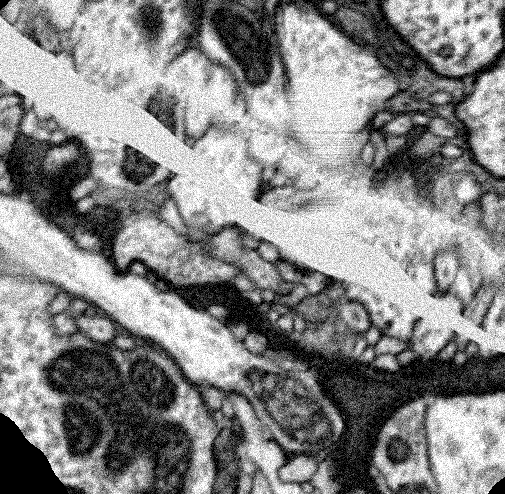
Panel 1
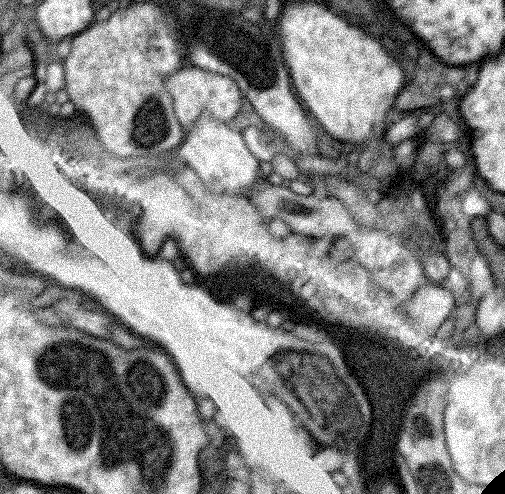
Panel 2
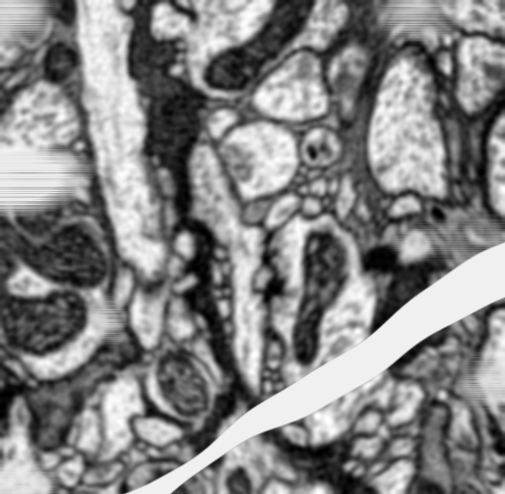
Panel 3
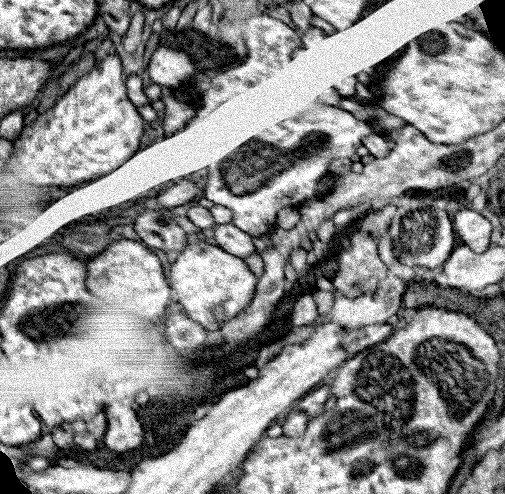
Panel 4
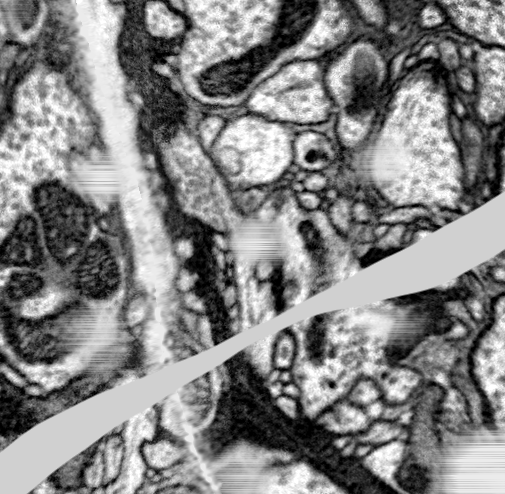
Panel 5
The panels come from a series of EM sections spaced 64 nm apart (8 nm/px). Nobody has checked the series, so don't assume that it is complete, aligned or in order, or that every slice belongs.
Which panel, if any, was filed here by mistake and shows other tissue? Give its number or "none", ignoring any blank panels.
none

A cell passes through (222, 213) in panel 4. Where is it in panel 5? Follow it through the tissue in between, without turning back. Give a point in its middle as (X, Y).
(312, 201)

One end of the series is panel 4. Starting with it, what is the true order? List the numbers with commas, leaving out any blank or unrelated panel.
4, 3, 5, 1, 2

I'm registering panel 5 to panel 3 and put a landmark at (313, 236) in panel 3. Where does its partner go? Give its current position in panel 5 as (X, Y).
(310, 229)

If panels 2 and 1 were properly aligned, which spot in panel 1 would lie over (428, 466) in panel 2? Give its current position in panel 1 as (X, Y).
(412, 488)

